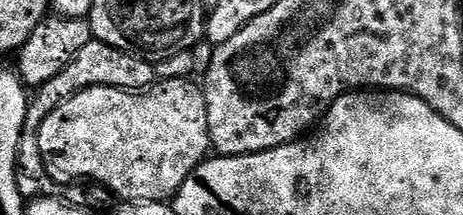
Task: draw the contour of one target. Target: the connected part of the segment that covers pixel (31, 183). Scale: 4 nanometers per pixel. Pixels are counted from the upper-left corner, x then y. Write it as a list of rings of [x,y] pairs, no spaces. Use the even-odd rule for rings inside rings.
[[[93,38],[89,42],[89,46],[84,46],[81,49],[81,54],[77,54],[77,58],[73,58],[73,62],[69,62],[69,66],[65,66],[65,70],[61,70],[61,74],[49,78],[49,82],[38,85],[36,92],[39,93],[36,96],[34,93],[30,97],[27,106],[23,137],[19,143],[17,175],[19,177],[19,191],[23,193],[24,197],[35,198],[44,191],[43,184],[39,181],[39,175],[42,177],[45,172],[43,156],[39,153],[39,127],[41,122],[45,122],[45,118],[49,114],[53,114],[53,110],[57,110],[57,106],[64,104],[70,96],[75,96],[78,92],[85,91],[86,88],[110,86],[128,90],[146,90],[152,87],[157,80],[156,65],[147,60],[150,59],[144,58],[134,51],[114,48]]]

